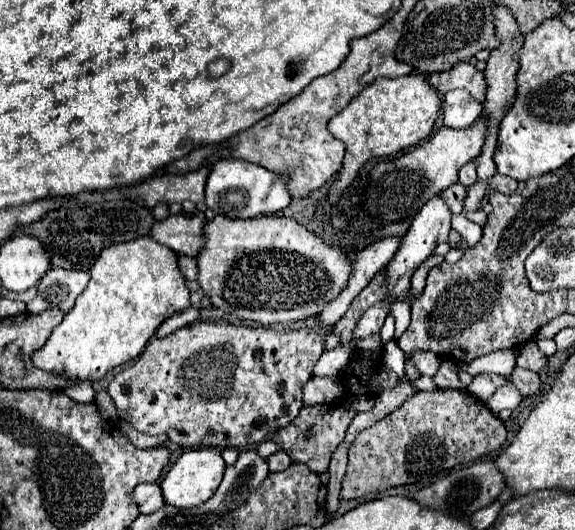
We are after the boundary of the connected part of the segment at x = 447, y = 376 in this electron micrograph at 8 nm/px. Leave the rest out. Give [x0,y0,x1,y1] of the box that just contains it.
[432,360,464,388]

